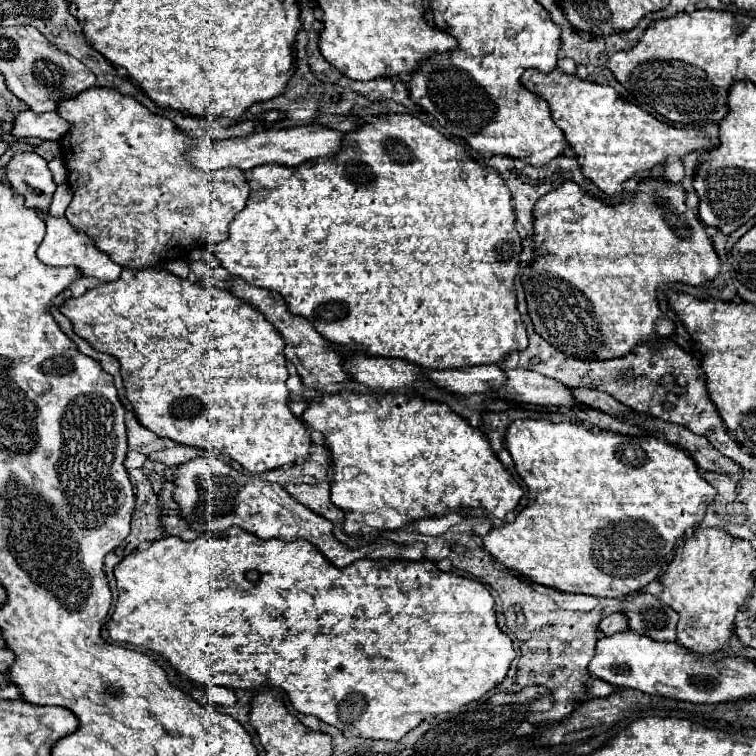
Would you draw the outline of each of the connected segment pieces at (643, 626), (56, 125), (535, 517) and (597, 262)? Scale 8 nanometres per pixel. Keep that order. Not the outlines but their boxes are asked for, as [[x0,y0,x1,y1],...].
[[622,594,678,640],[12,110,70,140],[482,420,716,598],[522,176,720,360]]

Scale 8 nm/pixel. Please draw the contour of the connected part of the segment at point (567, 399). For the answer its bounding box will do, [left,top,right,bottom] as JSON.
[496,368,582,408]

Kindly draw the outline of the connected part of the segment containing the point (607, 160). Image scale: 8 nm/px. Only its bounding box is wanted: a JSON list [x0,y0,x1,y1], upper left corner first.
[522,70,714,196]

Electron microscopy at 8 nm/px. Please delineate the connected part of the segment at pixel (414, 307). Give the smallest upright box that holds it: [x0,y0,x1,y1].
[214,114,526,370]

